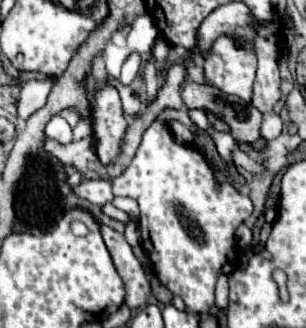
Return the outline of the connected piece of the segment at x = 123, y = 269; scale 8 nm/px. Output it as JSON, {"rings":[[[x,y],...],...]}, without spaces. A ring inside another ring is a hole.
{"rings":[[[100,225],[100,231],[102,231],[104,243],[110,251],[110,257],[114,261],[114,267],[126,287],[126,301],[124,303],[132,309],[146,305],[148,295],[150,295],[150,281],[148,281],[142,265],[134,257],[132,247],[126,243],[122,233],[118,233],[106,225]]]}

